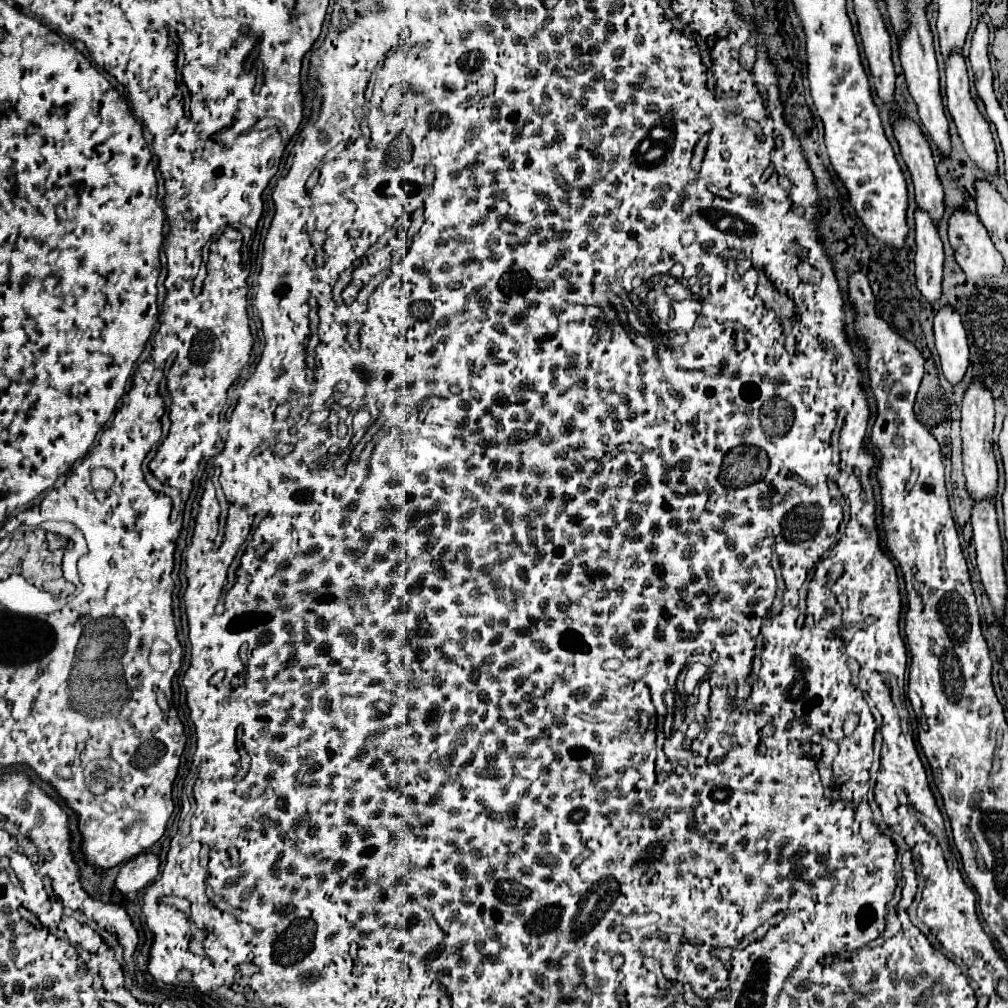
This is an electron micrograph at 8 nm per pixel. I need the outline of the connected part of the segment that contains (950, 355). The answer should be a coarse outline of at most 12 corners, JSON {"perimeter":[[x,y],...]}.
{"perimeter":[[953,308],[935,316],[935,348],[949,384],[969,368],[967,332]]}

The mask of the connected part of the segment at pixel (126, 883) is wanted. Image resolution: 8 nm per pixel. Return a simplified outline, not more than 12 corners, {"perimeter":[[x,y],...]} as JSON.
{"perimeter":[[153,852],[131,858],[115,880],[123,894],[157,878],[161,860]]}

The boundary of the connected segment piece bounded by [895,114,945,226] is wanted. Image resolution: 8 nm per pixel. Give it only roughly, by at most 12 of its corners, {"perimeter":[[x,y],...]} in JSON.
{"perimeter":[[909,120],[895,124],[901,156],[915,184],[919,210],[935,226],[945,194],[931,146]]}

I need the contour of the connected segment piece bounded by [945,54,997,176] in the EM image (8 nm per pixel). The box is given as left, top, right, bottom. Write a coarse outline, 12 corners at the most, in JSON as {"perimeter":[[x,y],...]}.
{"perimeter":[[961,54],[947,60],[947,108],[969,158],[997,176],[987,120],[969,94]]}

